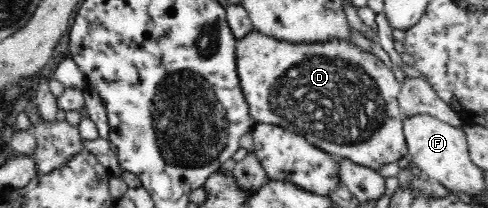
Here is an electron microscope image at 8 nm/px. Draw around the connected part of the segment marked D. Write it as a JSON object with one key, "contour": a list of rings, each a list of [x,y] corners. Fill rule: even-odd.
{"contour":[[[254,29],[237,40],[236,54],[239,85],[249,104],[249,115],[256,122],[293,130],[329,156],[344,158],[375,170],[409,157],[398,102],[402,86],[391,68],[373,52],[365,52],[351,40],[289,42],[265,36]]]}

